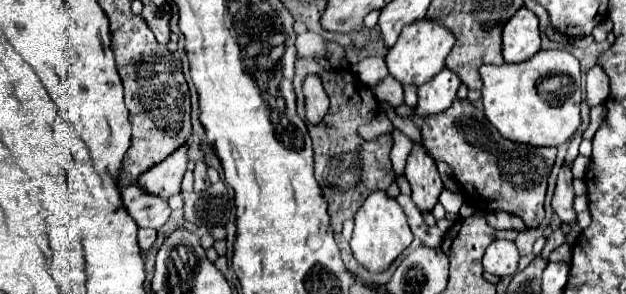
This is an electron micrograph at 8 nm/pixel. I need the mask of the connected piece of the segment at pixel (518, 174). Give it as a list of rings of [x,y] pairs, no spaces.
[[[456,98],[450,108],[428,114],[420,120],[420,130],[428,152],[452,168],[464,198],[478,212],[510,212],[520,216],[526,226],[538,226],[544,218],[544,194],[548,172],[554,166],[556,148],[538,148],[504,140],[482,110],[468,98]]]

